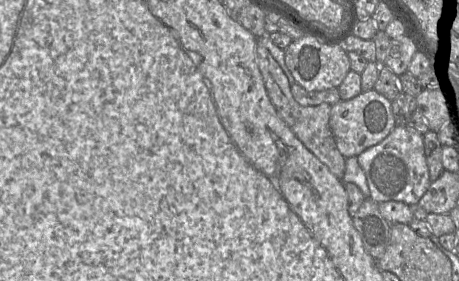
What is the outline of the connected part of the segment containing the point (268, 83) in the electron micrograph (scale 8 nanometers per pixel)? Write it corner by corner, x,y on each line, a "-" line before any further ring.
258,40
256,46
256,62
264,80
267,94
278,114
302,144
327,166
336,178
342,180
345,172
346,158
338,150
330,128
330,111
332,105
328,103
321,103
315,106
300,105
293,97
290,83
281,67
270,54
269,50
263,44
258,44

